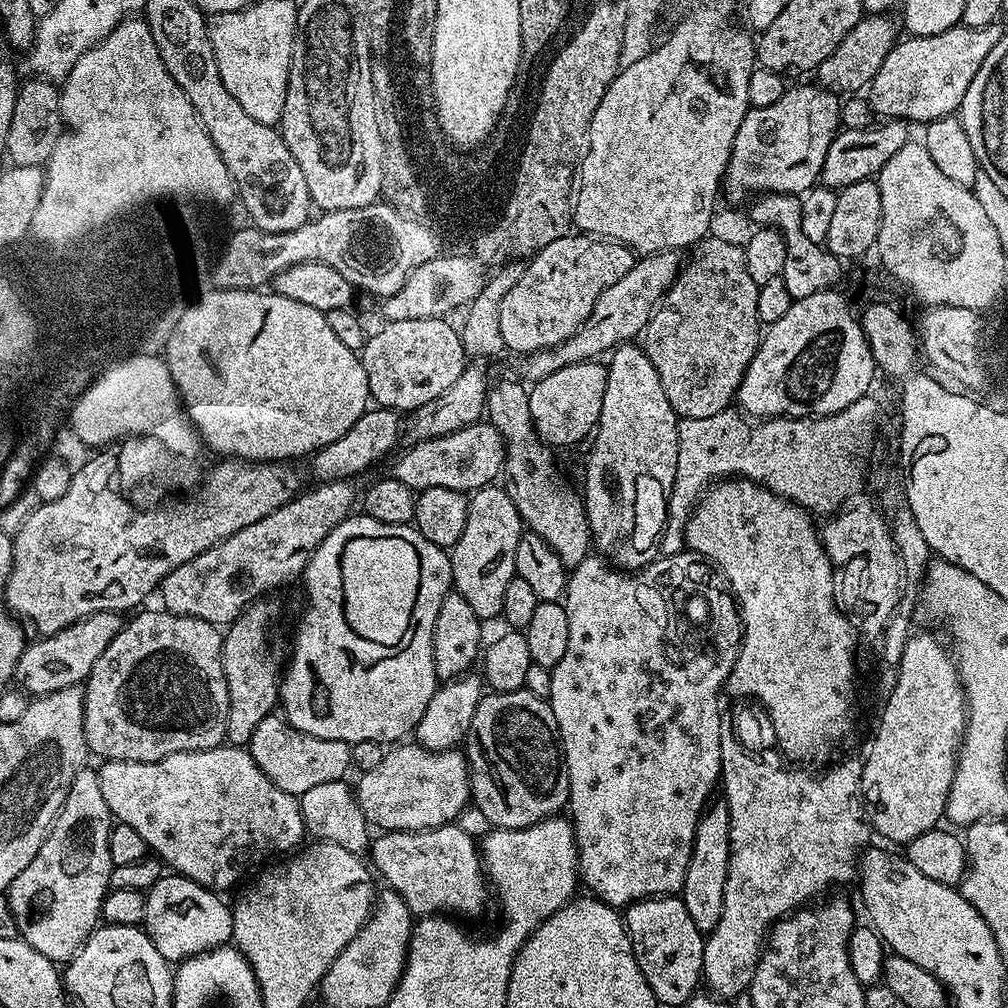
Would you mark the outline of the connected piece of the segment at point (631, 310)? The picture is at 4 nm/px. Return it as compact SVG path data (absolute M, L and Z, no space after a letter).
M676 250L641 255L635 266L622 278L618 278L614 286L606 289L598 302L594 302L590 318L586 318L586 322L582 322L580 329L570 334L566 342L523 357L524 372L529 376L529 381L547 378L554 374L554 370L562 370L562 366L570 366L583 360L596 360L603 352L604 355L611 353L613 348L635 341L643 333L656 305L660 303L669 286L676 281L682 267L680 256L681 253Z

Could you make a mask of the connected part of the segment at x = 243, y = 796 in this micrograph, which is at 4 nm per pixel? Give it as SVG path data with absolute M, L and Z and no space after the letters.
M221 746L201 752L179 752L145 764L104 760L101 765L98 768L100 785L113 817L130 826L130 830L138 830L149 849L173 873L211 888L217 894L234 887L247 874L248 868L259 869L263 860L271 861L299 849L300 839L305 839L299 799L294 794L286 794L286 790L278 790L278 786L266 778L247 747Z

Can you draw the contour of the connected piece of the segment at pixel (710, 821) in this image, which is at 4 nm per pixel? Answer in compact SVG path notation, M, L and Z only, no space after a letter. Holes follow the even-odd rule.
M712 802L700 817L694 846L690 856L690 866L682 889L682 899L686 914L690 914L694 926L702 933L710 933L722 919L722 902L726 898L726 878L730 866L730 818L728 805L723 802ZM717 803L717 804L716 804Z

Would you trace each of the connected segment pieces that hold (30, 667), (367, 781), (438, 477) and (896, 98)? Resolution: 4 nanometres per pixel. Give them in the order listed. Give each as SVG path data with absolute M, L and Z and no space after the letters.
M99 612L85 620L77 620L75 624L55 632L52 636L44 636L38 644L31 643L25 647L23 655L20 656L15 679L24 683L22 688L25 693L36 698L83 685L92 675L98 658L102 658L106 648L120 633L122 629L120 620L121 613Z
M400 742L389 747L382 762L374 770L363 773L354 784L356 800L360 803L369 825L385 832L421 832L427 828L441 828L455 822L469 807L472 798L472 777L468 774L468 758L463 751L430 752L415 742Z
M491 422L471 424L454 434L429 440L418 440L396 460L395 479L406 482L416 492L442 486L471 494L478 488L487 488L504 470L504 440Z
M999 23L991 24L989 28L957 26L942 34L901 39L892 47L890 54L886 56L886 62L882 62L882 70L874 74L872 83L866 89L866 99L873 113L880 118L905 122L927 122L959 113L962 98L966 98L966 90L970 90L970 82L974 82L974 74L978 74L978 66L986 62L986 54L990 54L990 50L1006 34L1005 29L1000 27Z

